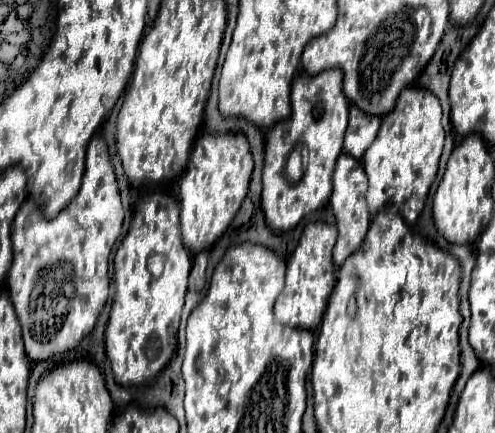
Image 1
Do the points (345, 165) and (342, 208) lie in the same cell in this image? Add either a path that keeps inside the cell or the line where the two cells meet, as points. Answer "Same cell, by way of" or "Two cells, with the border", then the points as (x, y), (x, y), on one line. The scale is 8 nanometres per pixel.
Same cell, by way of (341, 184), (341, 208)

